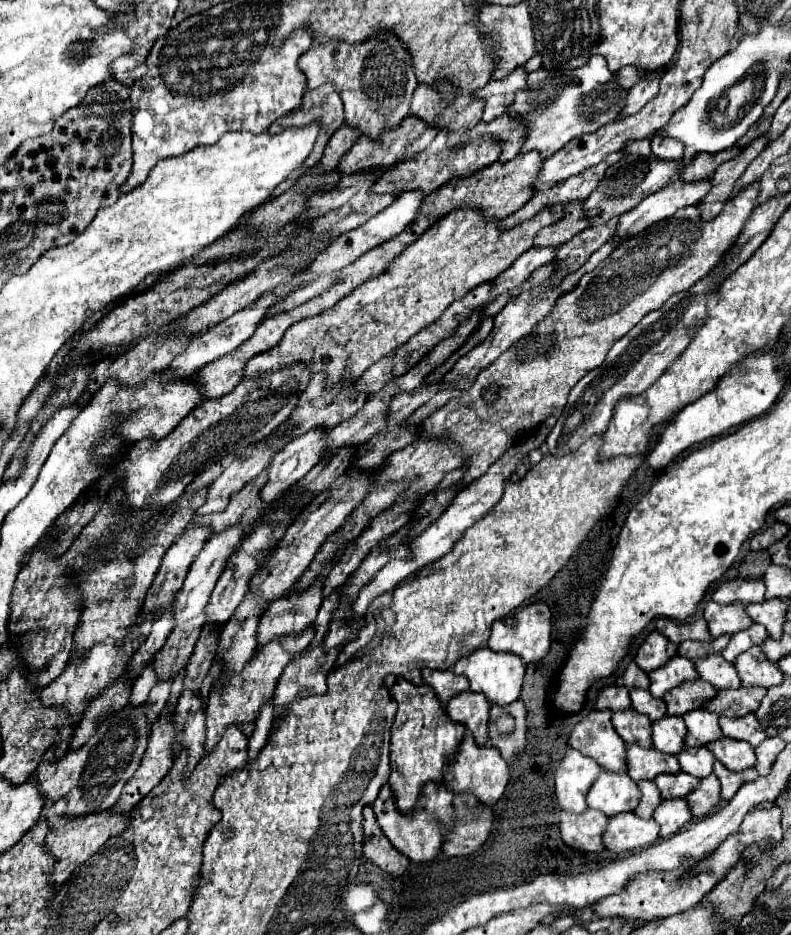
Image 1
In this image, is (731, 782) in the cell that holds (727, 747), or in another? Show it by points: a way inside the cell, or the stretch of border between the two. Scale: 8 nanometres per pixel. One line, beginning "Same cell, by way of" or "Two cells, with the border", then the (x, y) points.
Two cells, with the border (717, 761), (720, 761), (724, 766), (726, 766), (728, 770), (733, 770), (734, 772), (743, 772), (747, 769), (755, 769)

